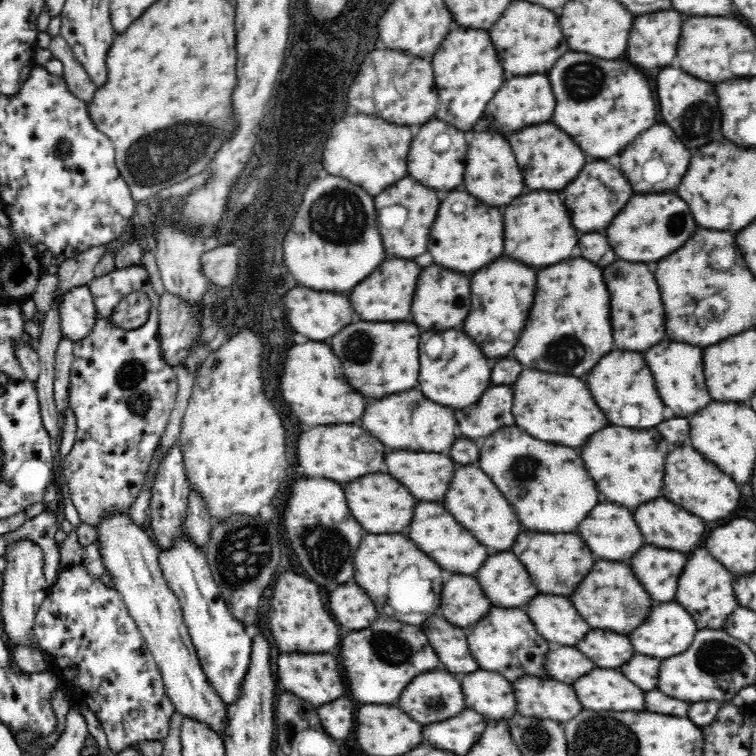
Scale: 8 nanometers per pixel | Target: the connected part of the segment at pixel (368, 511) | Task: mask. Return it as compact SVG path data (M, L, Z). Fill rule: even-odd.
M382 472L368 474L364 478L348 482L344 490L348 494L348 504L354 518L364 526L366 532L372 532L372 534L402 532L412 522L418 500L410 494L410 490L402 482L398 482L390 474L382 474Z

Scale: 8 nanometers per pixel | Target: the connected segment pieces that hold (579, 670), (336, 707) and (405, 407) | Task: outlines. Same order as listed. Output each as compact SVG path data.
M572 646L558 648L552 654L548 654L548 674L560 682L574 684L592 668L592 660L588 660L588 656L584 656L578 648Z
M340 698L336 702L324 704L318 708L320 720L326 728L326 732L332 738L348 738L348 734L354 730L354 714L356 714L356 704L350 698Z
M416 388L376 400L372 406L368 406L362 422L364 422L364 426L368 426L368 430L372 434L376 434L376 438L380 438L386 446L396 448L396 450L446 452L452 448L452 444L460 436L456 410L452 406L442 406L442 404L426 398Z

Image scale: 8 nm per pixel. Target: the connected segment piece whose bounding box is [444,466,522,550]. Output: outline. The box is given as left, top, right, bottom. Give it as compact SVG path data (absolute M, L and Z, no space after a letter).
M462 466L456 470L456 482L452 482L452 490L448 490L444 506L448 506L454 518L472 530L480 542L494 550L508 550L522 532L522 524L506 496L496 488L490 476L476 466Z

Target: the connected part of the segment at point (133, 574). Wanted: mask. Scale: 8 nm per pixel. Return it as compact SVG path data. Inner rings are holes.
M127 512L106 518L96 528L96 534L100 539L100 554L104 559L105 570L112 577L112 585L120 590L120 596L124 598L130 615L136 621L149 651L155 658L170 699L171 710L190 721L204 725L221 740L226 739L229 726L227 704L208 681L184 622L183 610L177 596L161 576L161 570L157 566L158 545L154 545L141 526L132 524L127 518Z

